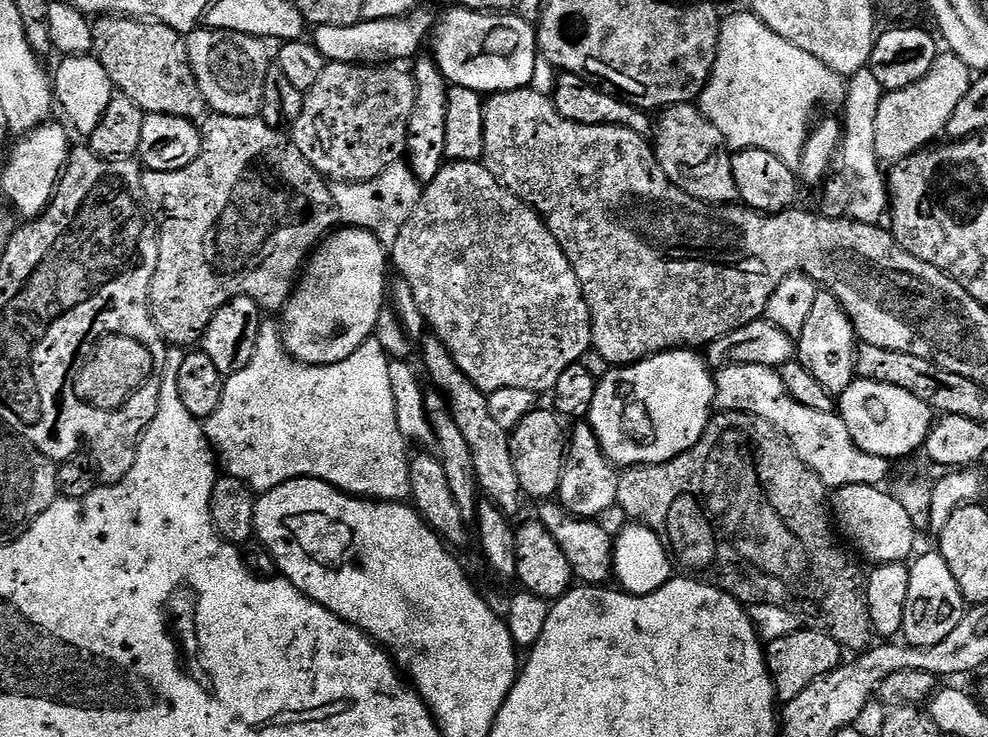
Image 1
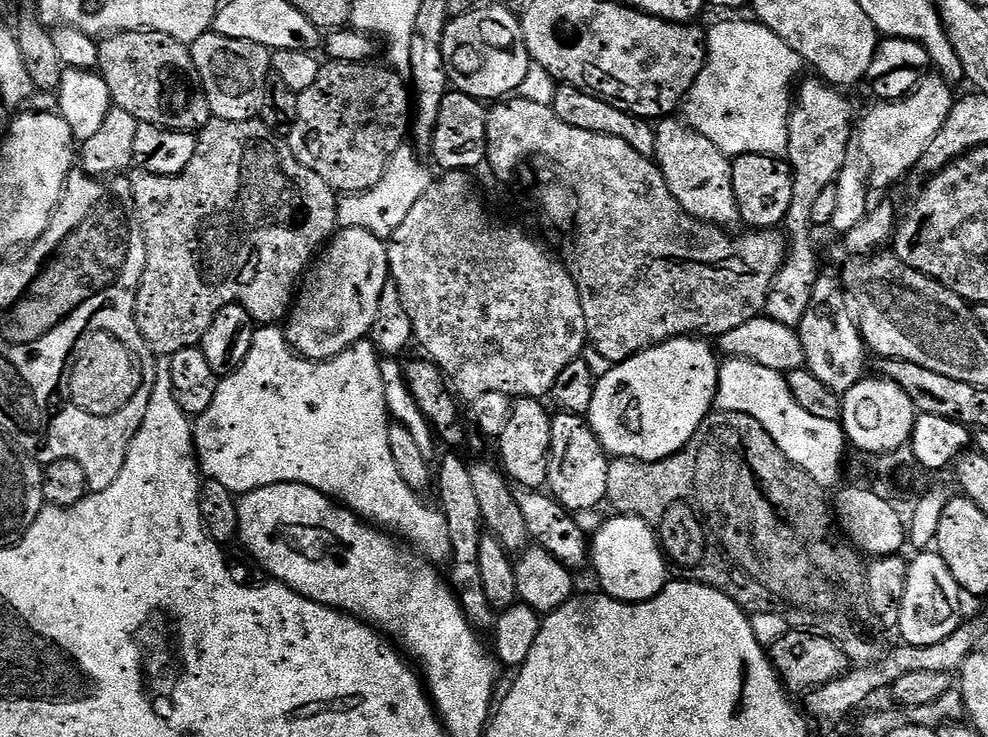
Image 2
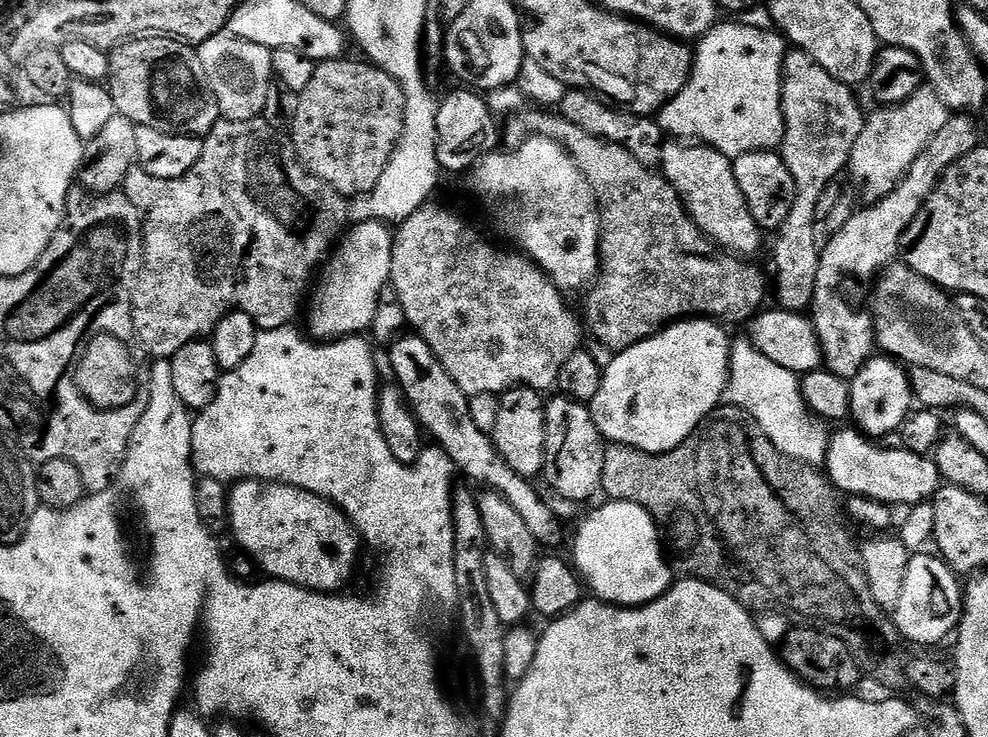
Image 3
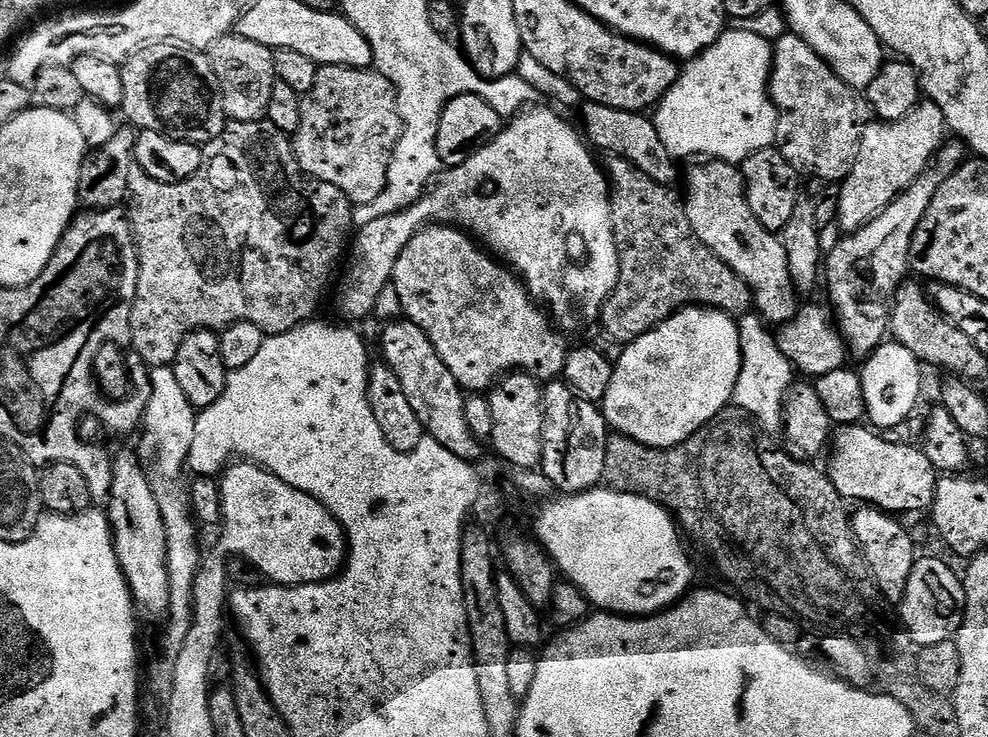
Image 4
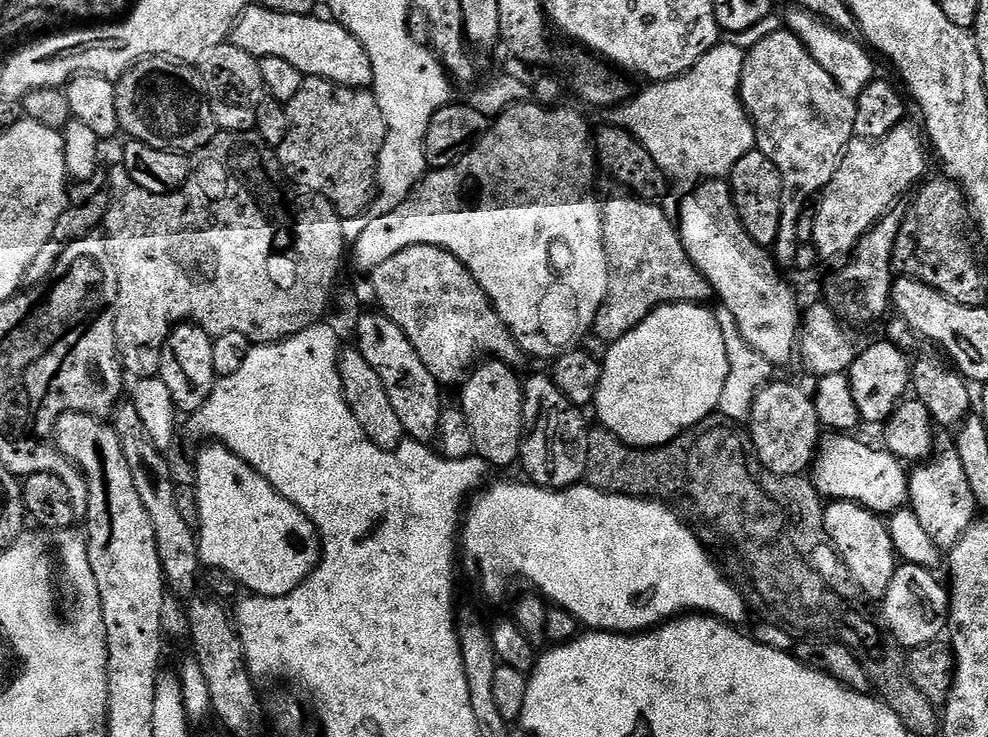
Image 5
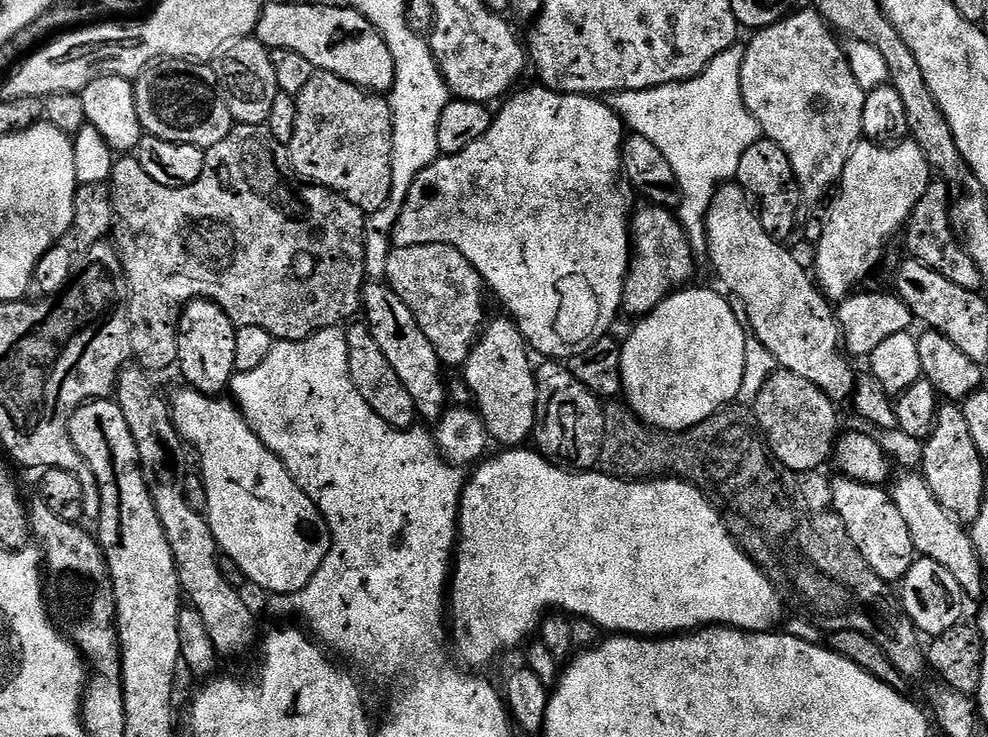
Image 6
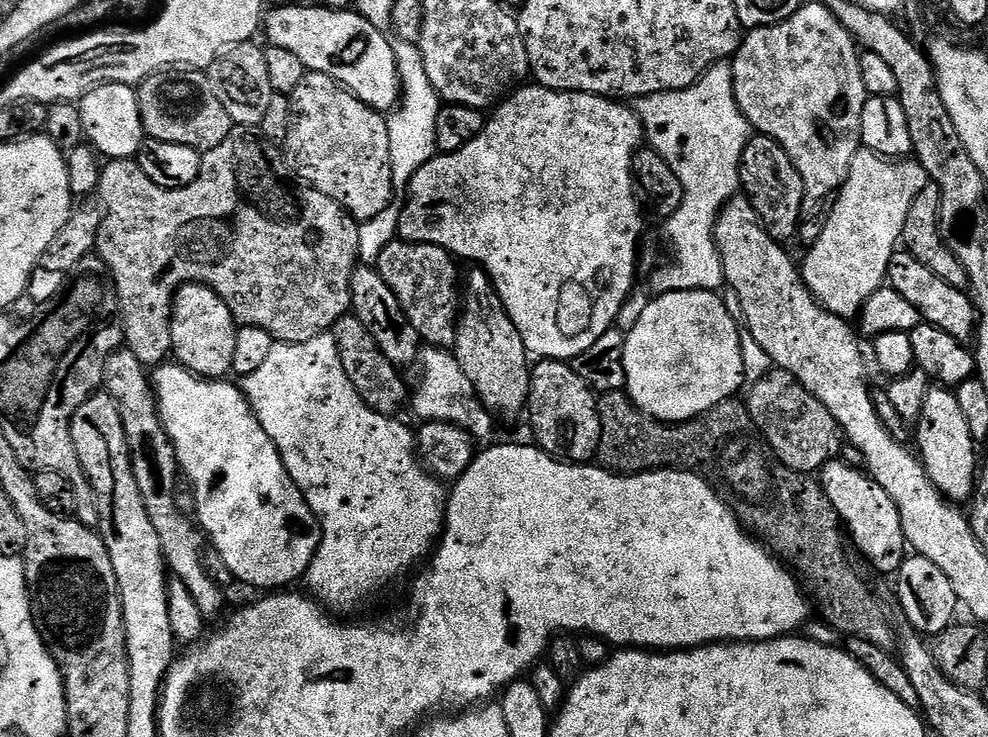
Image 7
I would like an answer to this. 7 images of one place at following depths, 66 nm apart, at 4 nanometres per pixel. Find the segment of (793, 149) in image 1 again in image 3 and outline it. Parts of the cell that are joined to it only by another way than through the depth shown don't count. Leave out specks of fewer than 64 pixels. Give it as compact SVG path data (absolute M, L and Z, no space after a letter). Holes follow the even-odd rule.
M717 23L694 48L692 73L682 90L658 113L658 123L669 137L684 142L699 142L715 148L723 156L735 158L747 152L779 149L784 137L784 115L780 99L784 85L786 41L779 31L763 32L748 24Z

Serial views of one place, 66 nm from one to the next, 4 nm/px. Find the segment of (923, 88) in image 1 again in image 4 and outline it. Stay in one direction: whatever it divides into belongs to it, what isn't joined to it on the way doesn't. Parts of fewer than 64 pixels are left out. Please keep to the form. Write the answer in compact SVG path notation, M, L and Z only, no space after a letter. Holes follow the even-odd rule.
M931 102L917 104L914 110L910 110L910 114L897 120L875 123L869 123L865 127L852 167L839 185L838 224L844 230L861 228L888 207L924 173L946 139L942 110Z

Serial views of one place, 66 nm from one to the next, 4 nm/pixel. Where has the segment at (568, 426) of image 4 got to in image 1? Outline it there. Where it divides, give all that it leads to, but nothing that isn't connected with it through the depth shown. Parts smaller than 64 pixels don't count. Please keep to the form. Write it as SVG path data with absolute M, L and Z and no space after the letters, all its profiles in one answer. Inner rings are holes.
M577 423L565 449L562 476L557 488L558 502L565 512L580 519L597 519L602 512L616 504L617 473L613 465L604 457L600 441L593 434L589 423Z

